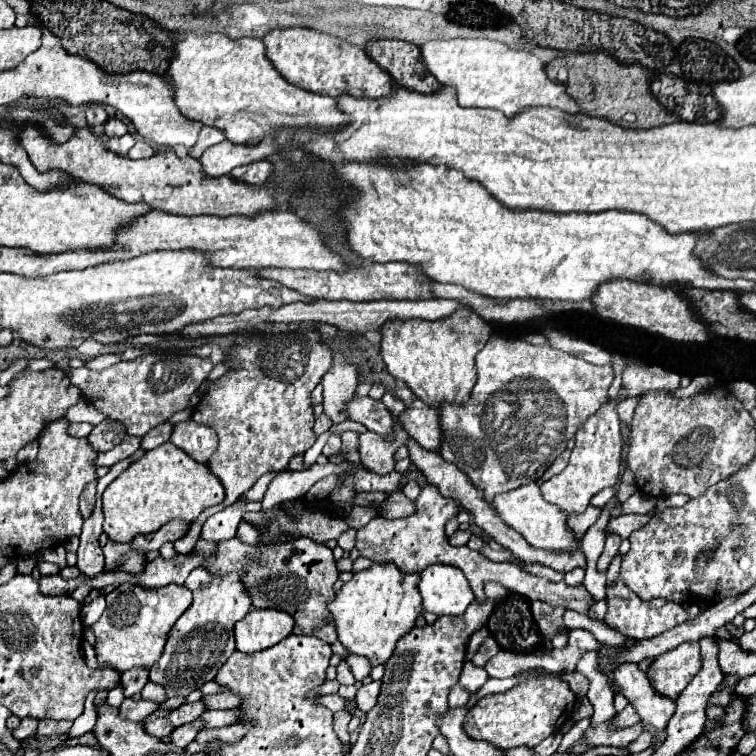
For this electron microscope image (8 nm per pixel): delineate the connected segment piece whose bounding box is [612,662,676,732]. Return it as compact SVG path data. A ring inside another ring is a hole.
M634 662L618 664L612 672L612 678L620 688L620 694L624 694L630 706L634 706L634 710L638 712L644 728L658 732L666 730L668 720L676 710L676 702L668 700L666 696L660 696L652 688L646 674L638 668L638 664Z

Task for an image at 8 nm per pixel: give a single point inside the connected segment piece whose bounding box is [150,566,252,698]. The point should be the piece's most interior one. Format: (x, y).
(203, 638)

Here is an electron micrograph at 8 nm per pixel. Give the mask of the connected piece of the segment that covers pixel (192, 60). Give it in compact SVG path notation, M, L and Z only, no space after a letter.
M172 30L174 50L168 64L166 82L174 88L178 110L190 120L222 128L236 144L256 144L280 126L324 126L336 128L348 122L338 112L336 100L308 92L284 80L268 60L260 38L232 40L222 32L182 32Z

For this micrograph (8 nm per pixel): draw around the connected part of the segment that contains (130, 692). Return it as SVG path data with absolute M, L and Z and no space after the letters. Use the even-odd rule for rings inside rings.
M134 668L134 670L128 670L128 672L122 672L124 696L132 698L134 694L142 692L146 682L148 682L148 670L146 668Z

